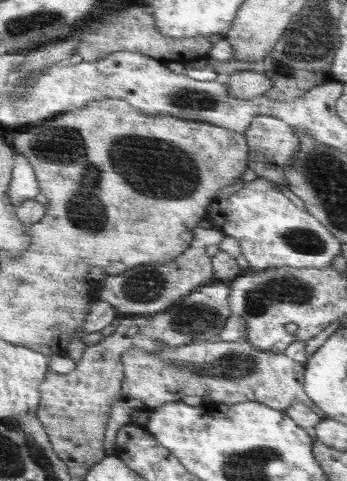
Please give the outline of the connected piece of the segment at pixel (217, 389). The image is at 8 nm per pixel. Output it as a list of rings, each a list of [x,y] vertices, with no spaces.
[[[244,338],[232,342],[205,340],[182,346],[163,344],[159,352],[147,352],[139,346],[133,346],[122,353],[121,361],[125,378],[121,382],[119,398],[111,402],[109,408],[111,414],[107,418],[103,438],[106,457],[115,453],[117,430],[131,420],[133,411],[152,411],[187,395],[207,395],[211,402],[226,406],[258,401],[282,411],[299,402],[325,418],[325,413],[313,403],[305,390],[305,363],[293,361],[285,353],[257,349]]]

